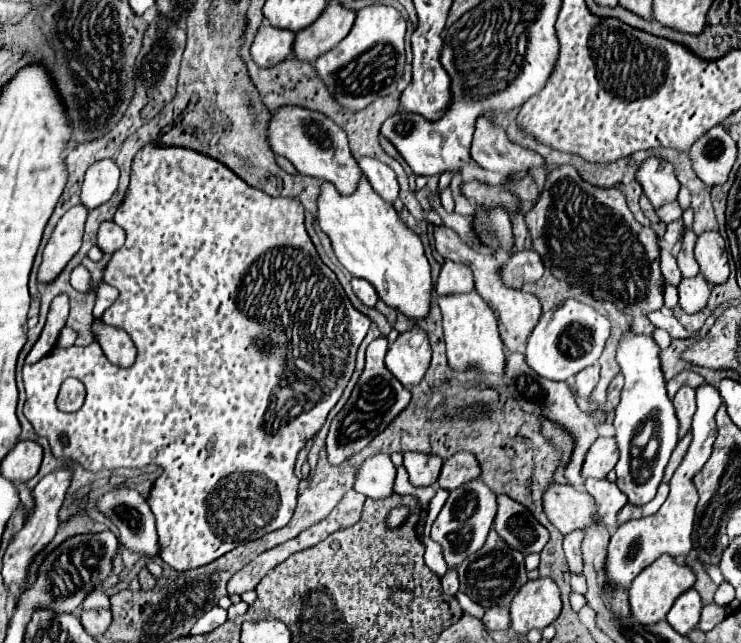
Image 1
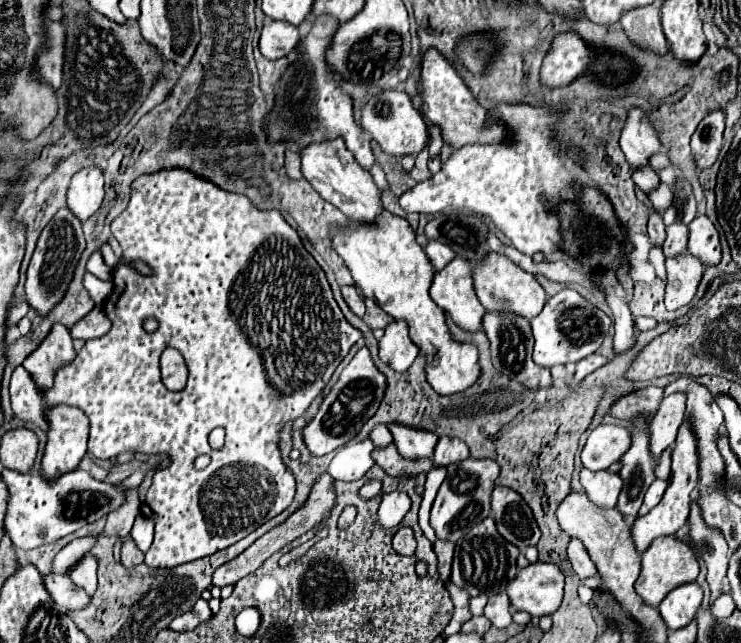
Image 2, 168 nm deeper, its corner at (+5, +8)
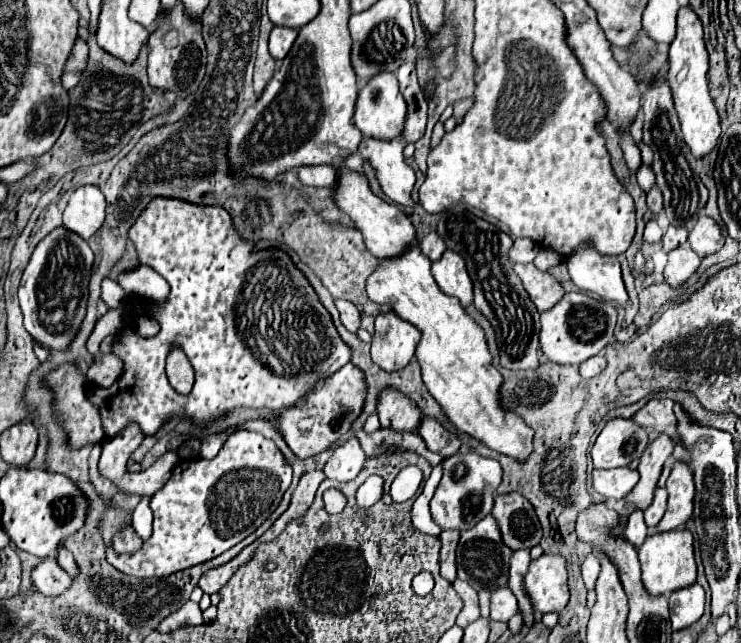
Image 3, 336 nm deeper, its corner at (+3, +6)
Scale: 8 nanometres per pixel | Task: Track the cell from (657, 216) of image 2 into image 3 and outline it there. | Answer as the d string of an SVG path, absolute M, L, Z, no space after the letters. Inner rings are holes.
M657 188L647 194L647 206L649 206L649 210L651 210L655 216L661 214L661 210L663 210L663 198L661 198L661 192L659 192Z

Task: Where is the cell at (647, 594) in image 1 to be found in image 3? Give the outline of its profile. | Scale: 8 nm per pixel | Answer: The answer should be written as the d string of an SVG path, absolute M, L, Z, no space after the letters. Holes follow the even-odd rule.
M671 530L663 534L651 534L639 548L639 560L643 568L643 586L651 596L661 596L661 594L669 594L679 588L691 586L697 578L695 556L693 556L693 536L689 530Z

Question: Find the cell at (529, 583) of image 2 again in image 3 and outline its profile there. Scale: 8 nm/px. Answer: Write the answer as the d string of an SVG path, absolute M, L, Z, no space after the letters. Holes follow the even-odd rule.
M543 554L541 558L533 560L523 584L535 612L561 612L567 606L569 588L563 558Z

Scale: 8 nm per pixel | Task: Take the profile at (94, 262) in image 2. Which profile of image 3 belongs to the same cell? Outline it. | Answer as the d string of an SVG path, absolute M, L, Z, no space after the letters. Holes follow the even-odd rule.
M103 278L103 282L101 282L101 298L105 300L105 304L109 308L117 308L117 306L121 306L121 302L125 298L125 292L117 286L115 280Z

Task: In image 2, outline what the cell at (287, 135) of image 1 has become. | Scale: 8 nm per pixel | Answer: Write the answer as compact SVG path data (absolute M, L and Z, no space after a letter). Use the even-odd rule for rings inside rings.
M341 138L303 148L301 172L305 180L309 180L309 184L319 192L321 198L325 198L329 204L339 208L355 224L373 224L377 216L383 212L381 190L375 186L371 174L353 160L353 154L349 154Z

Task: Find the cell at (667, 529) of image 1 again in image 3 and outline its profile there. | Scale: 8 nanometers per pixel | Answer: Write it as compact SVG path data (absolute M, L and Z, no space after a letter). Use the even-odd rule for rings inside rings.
M675 462L671 476L667 480L667 512L663 514L661 522L653 528L653 532L667 532L683 526L691 514L693 514L693 496L695 496L695 484L693 484L693 472L687 462Z

